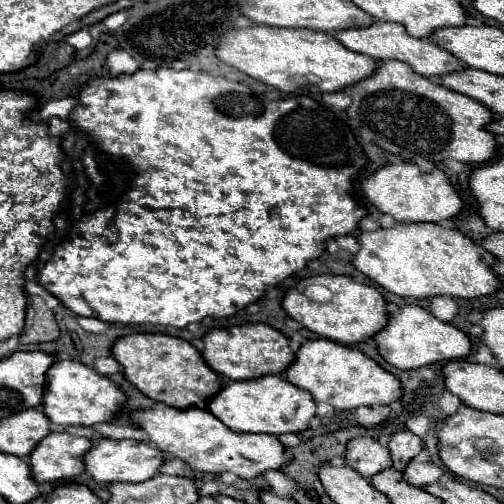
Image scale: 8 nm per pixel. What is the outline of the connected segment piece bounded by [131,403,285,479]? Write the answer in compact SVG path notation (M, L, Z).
M153 403L153 407L149 409L131 411L131 419L139 429L147 433L149 441L159 451L163 451L165 455L179 457L199 471L207 471L215 475L231 471L237 477L253 479L253 477L259 477L267 469L281 469L285 463L283 459L285 447L277 441L275 435L231 431L219 419L215 419L215 415L199 407L173 409L163 403Z

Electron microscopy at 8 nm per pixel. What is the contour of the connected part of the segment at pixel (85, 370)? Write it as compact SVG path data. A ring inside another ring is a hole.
M59 361L49 367L45 373L45 389L43 389L43 413L47 419L61 427L71 425L95 425L109 421L121 407L125 395L121 389L109 381L107 377L99 375L91 367L77 363L77 361Z

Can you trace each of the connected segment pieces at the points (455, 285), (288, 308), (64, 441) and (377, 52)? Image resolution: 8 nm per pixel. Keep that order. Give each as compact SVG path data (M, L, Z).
M397 223L391 229L363 231L357 235L357 241L359 251L353 255L353 267L395 295L413 299L427 299L435 295L475 299L499 289L499 281L491 271L491 255L483 251L483 247L477 245L471 237L463 235L457 229L445 229L437 223Z
M315 275L309 279L301 279L293 289L289 289L283 297L285 313L299 321L305 329L313 331L323 339L331 339L337 343L353 345L371 337L387 323L385 299L381 293L365 283L355 283L351 277L343 275Z
M51 431L29 455L31 475L37 483L73 479L83 471L83 455L91 447L87 437L73 437L67 431Z
M375 21L369 27L363 29L345 29L341 33L335 33L335 39L345 45L347 49L355 51L355 53L363 53L373 57L375 61L383 61L383 59L397 59L407 63L409 67L413 67L415 73L423 75L423 77L437 77L437 75L445 75L451 71L459 71L465 65L455 59L451 53L443 51L441 47L437 47L435 43L431 43L429 39L415 39L411 35L407 35L405 27L399 23L391 23L391 21Z

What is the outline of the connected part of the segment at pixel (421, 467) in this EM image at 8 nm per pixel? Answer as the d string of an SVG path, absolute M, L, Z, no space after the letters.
M411 459L403 471L403 479L415 487L423 487L427 483L437 483L443 475L443 469L439 469L429 459Z

